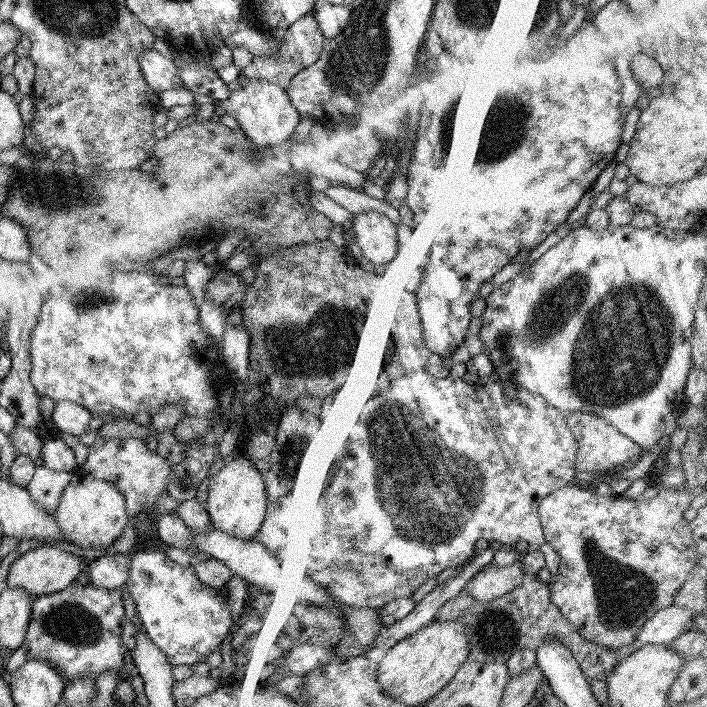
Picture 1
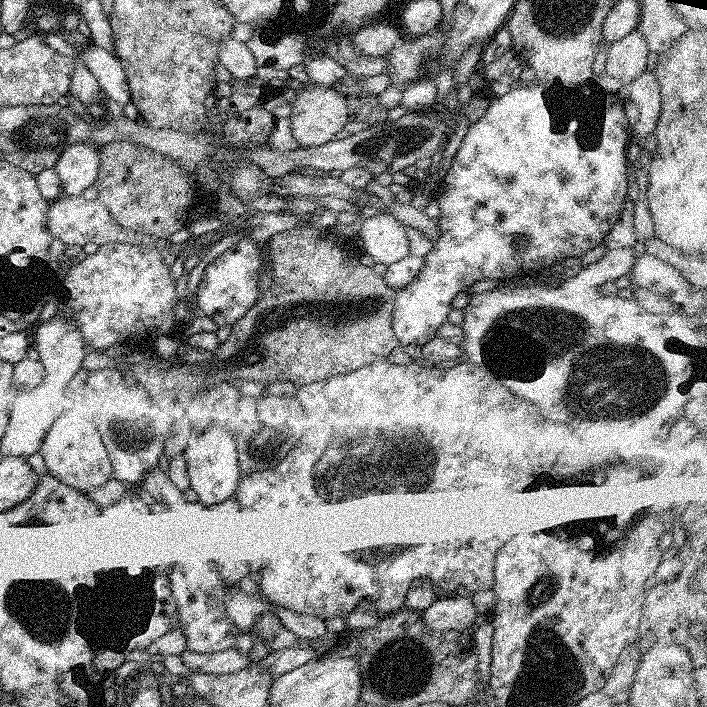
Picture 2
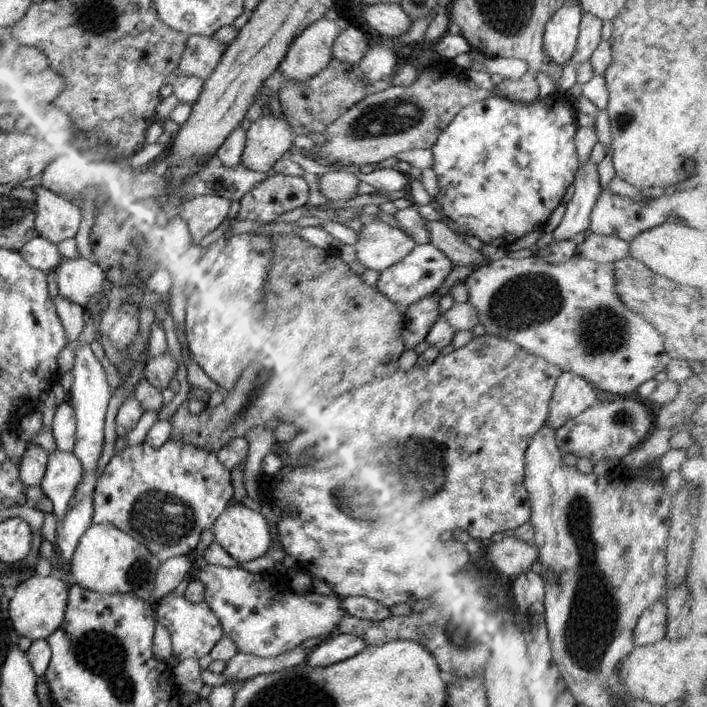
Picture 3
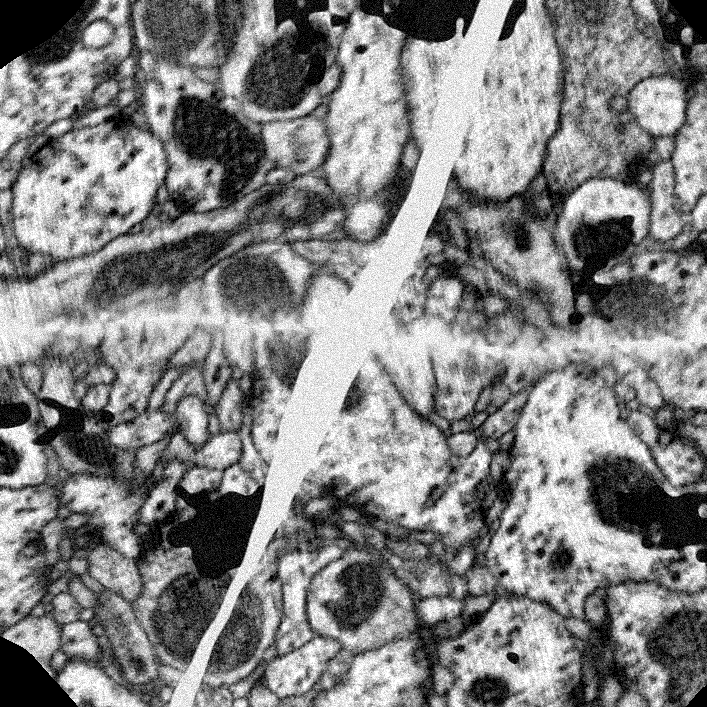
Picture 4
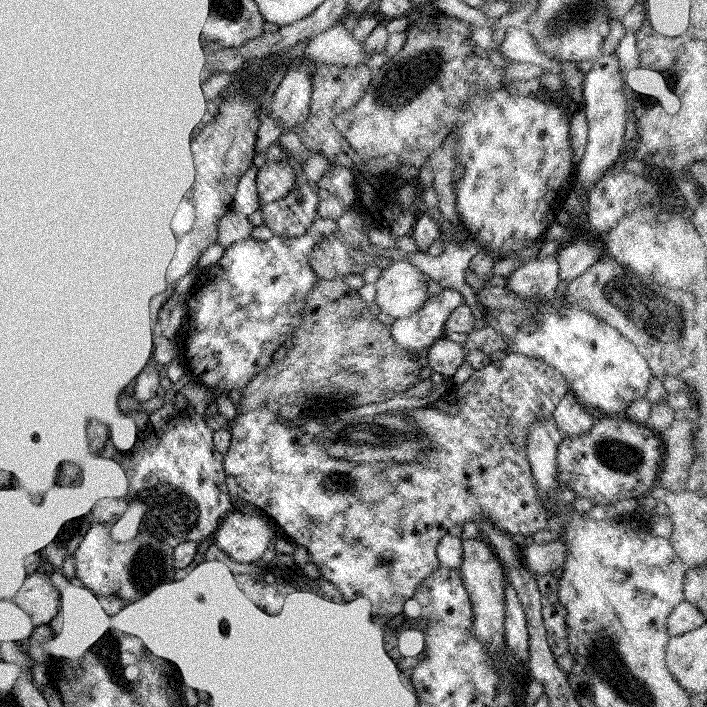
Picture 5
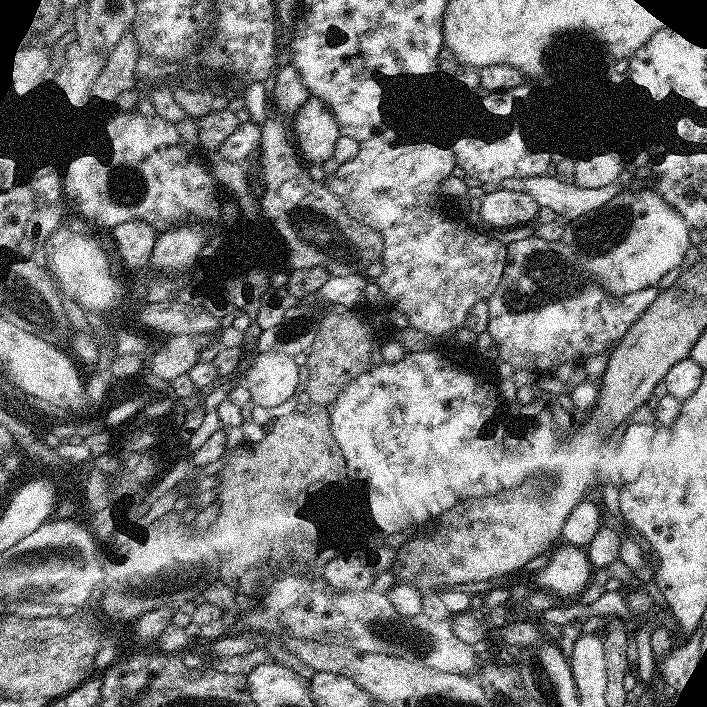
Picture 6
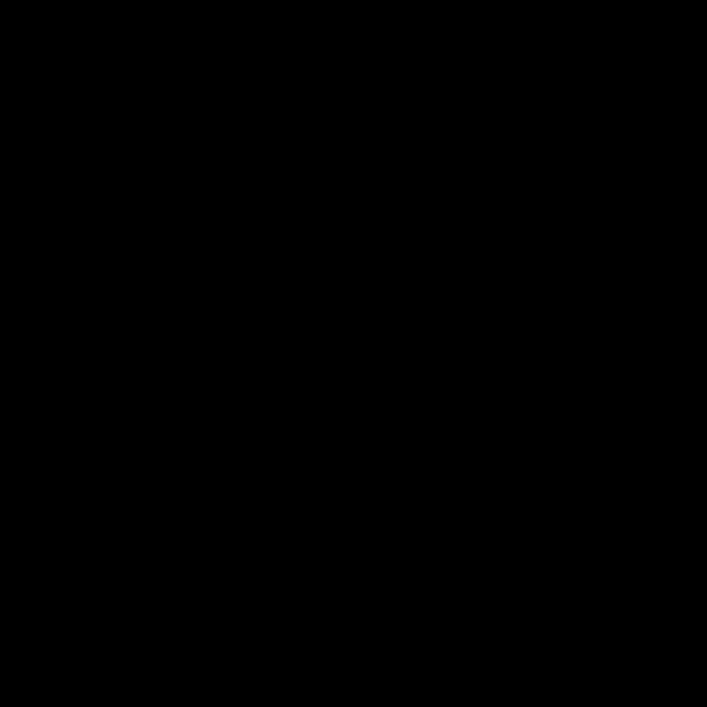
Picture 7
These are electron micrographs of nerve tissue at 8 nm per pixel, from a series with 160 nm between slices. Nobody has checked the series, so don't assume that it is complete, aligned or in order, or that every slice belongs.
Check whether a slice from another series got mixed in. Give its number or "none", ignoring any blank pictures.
4

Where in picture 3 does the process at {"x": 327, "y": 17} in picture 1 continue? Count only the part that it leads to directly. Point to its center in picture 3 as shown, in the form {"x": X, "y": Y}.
{"x": 387, "y": 21}

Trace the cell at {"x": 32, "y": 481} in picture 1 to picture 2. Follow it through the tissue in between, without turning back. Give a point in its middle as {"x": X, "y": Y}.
{"x": 59, "y": 344}

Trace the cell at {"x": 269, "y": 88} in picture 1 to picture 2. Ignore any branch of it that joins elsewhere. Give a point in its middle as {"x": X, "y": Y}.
{"x": 319, "y": 111}

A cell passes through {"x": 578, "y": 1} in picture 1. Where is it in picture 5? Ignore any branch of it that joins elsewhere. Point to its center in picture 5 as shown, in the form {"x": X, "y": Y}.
{"x": 568, "y": 27}

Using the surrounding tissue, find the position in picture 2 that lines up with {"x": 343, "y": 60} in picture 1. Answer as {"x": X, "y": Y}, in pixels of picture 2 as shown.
{"x": 408, "y": 58}

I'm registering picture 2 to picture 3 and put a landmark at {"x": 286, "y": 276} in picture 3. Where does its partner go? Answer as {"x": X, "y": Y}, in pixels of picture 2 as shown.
{"x": 306, "y": 265}

